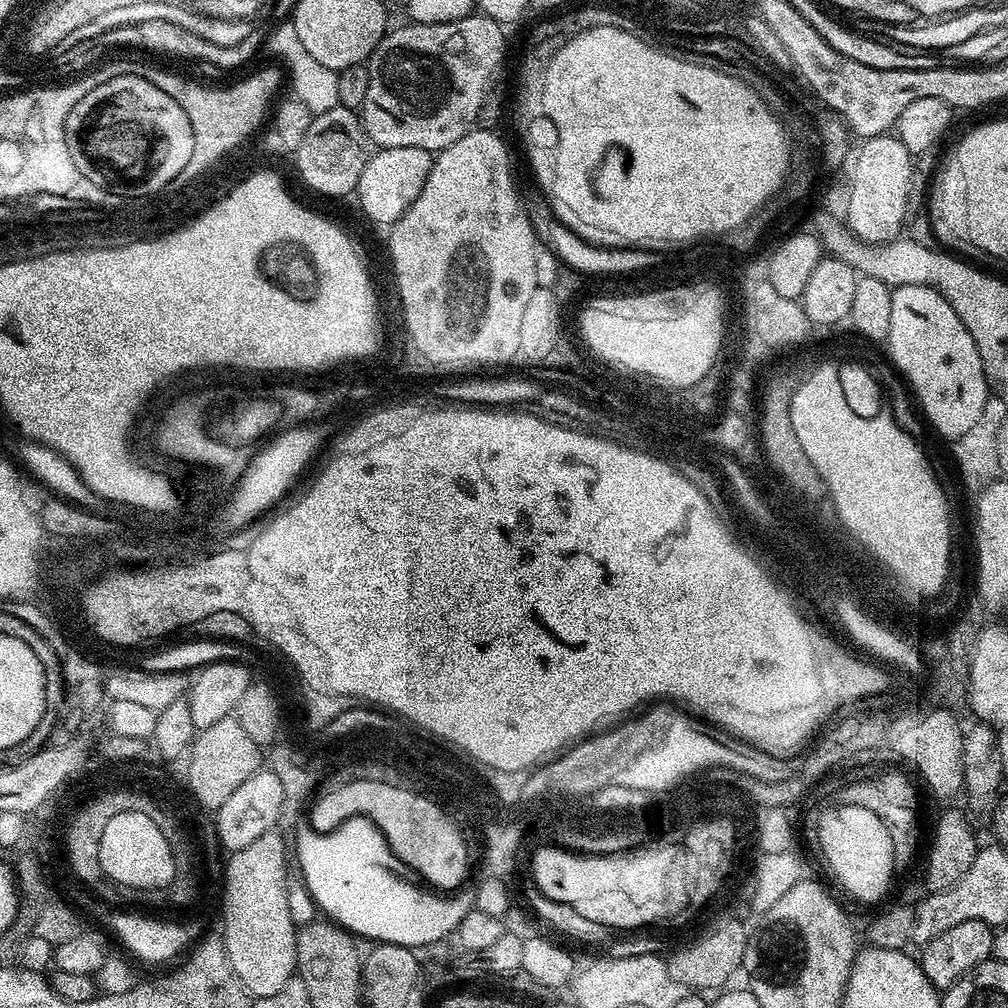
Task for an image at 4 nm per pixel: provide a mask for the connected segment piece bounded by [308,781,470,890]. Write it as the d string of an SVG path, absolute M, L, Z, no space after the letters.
M376 781L371 784L352 784L350 790L341 792L329 787L319 794L324 800L316 796L311 801L312 813L308 816L313 833L331 834L341 821L353 816L364 816L385 836L390 850L398 857L401 865L405 869L413 868L421 876L421 881L429 880L424 882L433 889L456 890L469 879L470 848L465 845L465 833L456 836L454 826L448 825L448 820L440 816L437 808L432 808L431 802L416 800L416 796L410 792L396 792L396 788Z

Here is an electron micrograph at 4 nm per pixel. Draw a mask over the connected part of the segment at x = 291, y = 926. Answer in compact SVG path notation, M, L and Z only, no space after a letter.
M273 830L267 832L266 834L262 834L262 838L257 838L255 842L250 842L250 846L242 846L242 850L238 850L237 852L231 853L228 856L230 861L232 861L232 872L226 873L226 951L232 952L232 961L228 963L230 967L232 967L232 974L236 977L237 980L240 981L241 988L244 989L245 992L248 993L249 996L255 998L257 996L273 996L274 994L278 994L282 989L286 986L286 982L294 973L296 972L296 933L298 931L298 925L290 918L290 910L286 906L286 882L288 881L290 875L290 869L288 869L288 856L290 860L290 852L284 849L284 840L279 836L279 831Z

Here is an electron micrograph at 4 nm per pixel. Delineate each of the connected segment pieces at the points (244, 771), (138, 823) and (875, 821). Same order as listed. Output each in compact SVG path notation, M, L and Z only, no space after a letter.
M235 715L222 718L222 722L214 722L214 726L199 729L186 756L188 788L192 791L193 798L202 807L209 808L209 810L220 808L222 802L226 802L226 798L230 798L230 794L234 794L234 790L238 790L238 786L242 786L242 782L246 782L246 778L250 778L250 774L261 771L260 752L262 752L261 745L256 744L254 738L250 738L250 734L246 734L246 730L242 730L242 722L238 722Z
M130 812L114 814L114 818L110 818L110 822L106 822L106 826L100 829L100 845L98 846L100 869L114 882L131 888L164 888L174 871L174 863L171 850L166 846L166 839L161 839L160 833L158 826L145 814Z
M843 802L837 803L837 808L828 808L820 816L820 848L824 851L824 860L830 871L836 875L836 880L856 900L880 900L888 892L892 884L892 872L896 868L896 855L892 849L890 830L870 810L862 806L854 806Z

